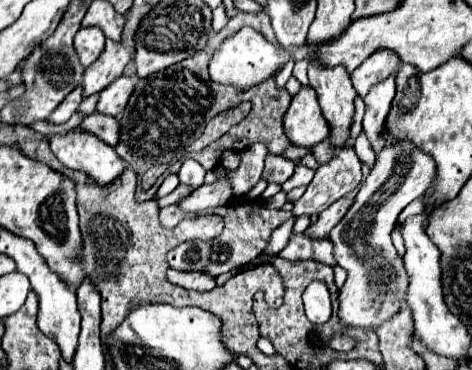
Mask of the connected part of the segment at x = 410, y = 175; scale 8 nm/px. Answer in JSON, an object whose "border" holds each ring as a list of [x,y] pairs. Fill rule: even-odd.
{"border":[[[395,141],[377,155],[371,173],[355,195],[353,207],[329,233],[329,239],[335,245],[337,263],[349,273],[339,295],[341,325],[375,329],[401,311],[409,289],[409,275],[389,233],[403,207],[433,185],[435,173],[437,167],[433,157],[411,141]]]}

